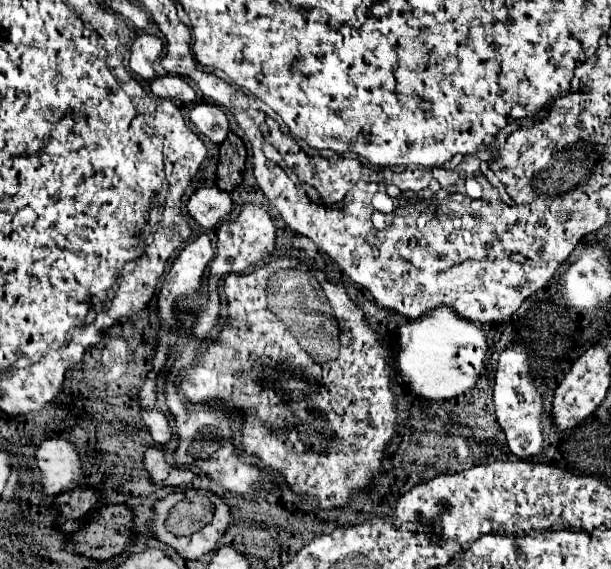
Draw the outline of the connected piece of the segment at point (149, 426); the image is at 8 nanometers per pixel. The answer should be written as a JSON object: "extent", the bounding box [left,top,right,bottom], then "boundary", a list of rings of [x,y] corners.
{"extent":[140,387,172,445],"boundary":[[[142,387],[142,393],[140,393],[142,401],[140,401],[140,407],[142,407],[142,423],[146,427],[146,431],[150,433],[150,437],[160,443],[160,445],[166,445],[172,437],[170,433],[170,427],[168,427],[168,419],[166,415],[162,415],[158,409],[152,409],[152,405],[144,405],[144,387]]]}

